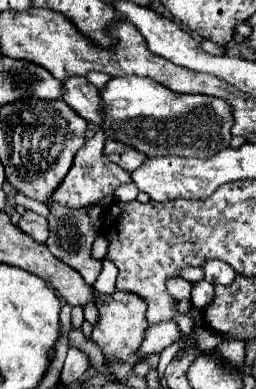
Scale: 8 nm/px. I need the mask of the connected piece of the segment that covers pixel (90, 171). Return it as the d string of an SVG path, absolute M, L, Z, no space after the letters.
M98 129L94 137L86 139L84 147L76 153L74 157L74 163L72 163L72 169L68 171L66 179L62 181L60 189L56 189L56 193L52 195L52 201L60 203L60 205L66 205L66 207L90 207L94 205L96 201L100 201L102 197L106 195L114 195L114 191L122 185L122 183L130 183L130 173L120 169L118 165L112 165L104 153L102 153L102 147L104 147L104 135L102 131Z

